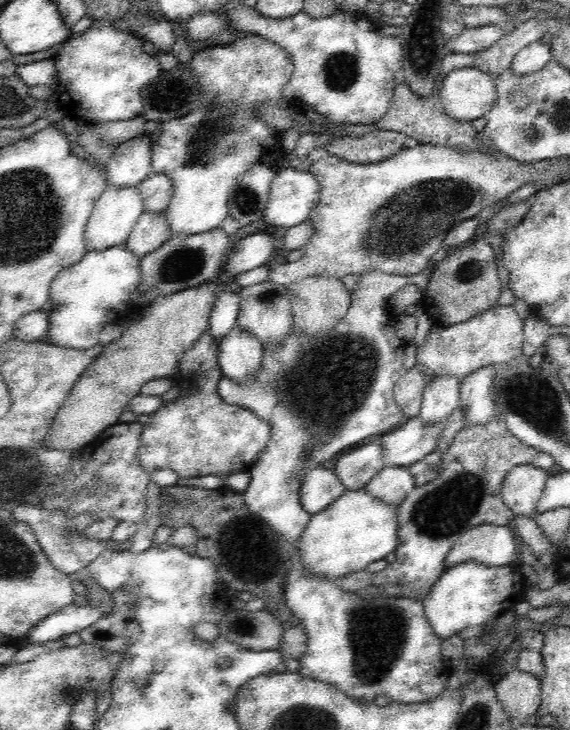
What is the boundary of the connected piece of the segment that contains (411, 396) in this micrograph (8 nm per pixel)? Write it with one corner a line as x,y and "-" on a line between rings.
414,366
394,385
394,399
398,403
398,407
403,412
403,416
411,419
418,416
423,390
426,388
425,376

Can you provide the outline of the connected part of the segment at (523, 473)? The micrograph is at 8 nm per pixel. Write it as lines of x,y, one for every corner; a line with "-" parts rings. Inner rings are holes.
536,465
514,466
501,484
504,504
515,516
530,516
544,490
549,475

